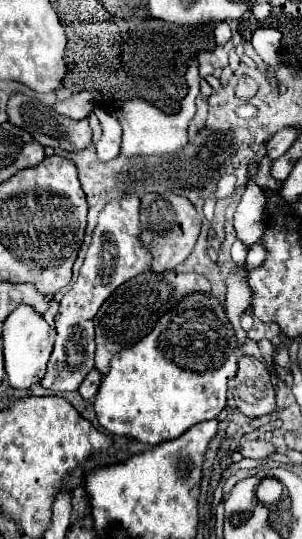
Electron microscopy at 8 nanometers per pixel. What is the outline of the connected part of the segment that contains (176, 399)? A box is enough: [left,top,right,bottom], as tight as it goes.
[93,293,237,445]

